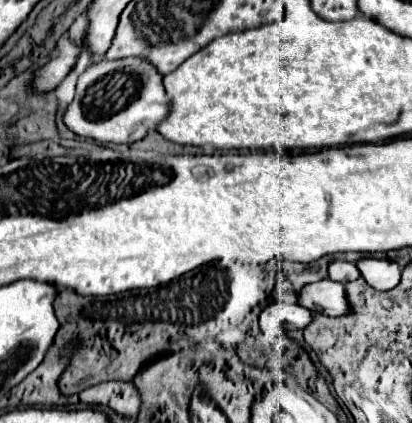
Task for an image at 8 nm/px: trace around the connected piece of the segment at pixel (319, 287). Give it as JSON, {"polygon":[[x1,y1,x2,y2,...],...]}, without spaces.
{"polygon":[[330,279,304,285,298,293,298,303,310,309,312,313,320,313,328,317,338,317,348,311,344,285]]}

